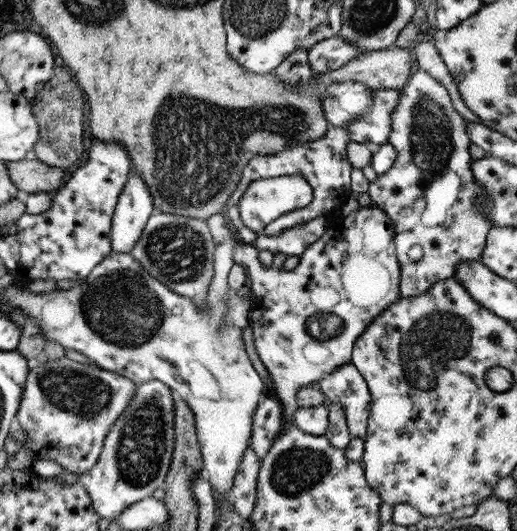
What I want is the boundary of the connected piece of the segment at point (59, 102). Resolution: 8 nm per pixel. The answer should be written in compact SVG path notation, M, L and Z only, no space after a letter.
M56 58L52 68L52 77L44 84L44 88L34 96L31 103L33 114L37 117L40 128L38 142L34 144L36 159L66 169L80 160L84 154L84 113L87 102L84 100L84 91L76 78L72 78L73 70L66 67L60 58Z

